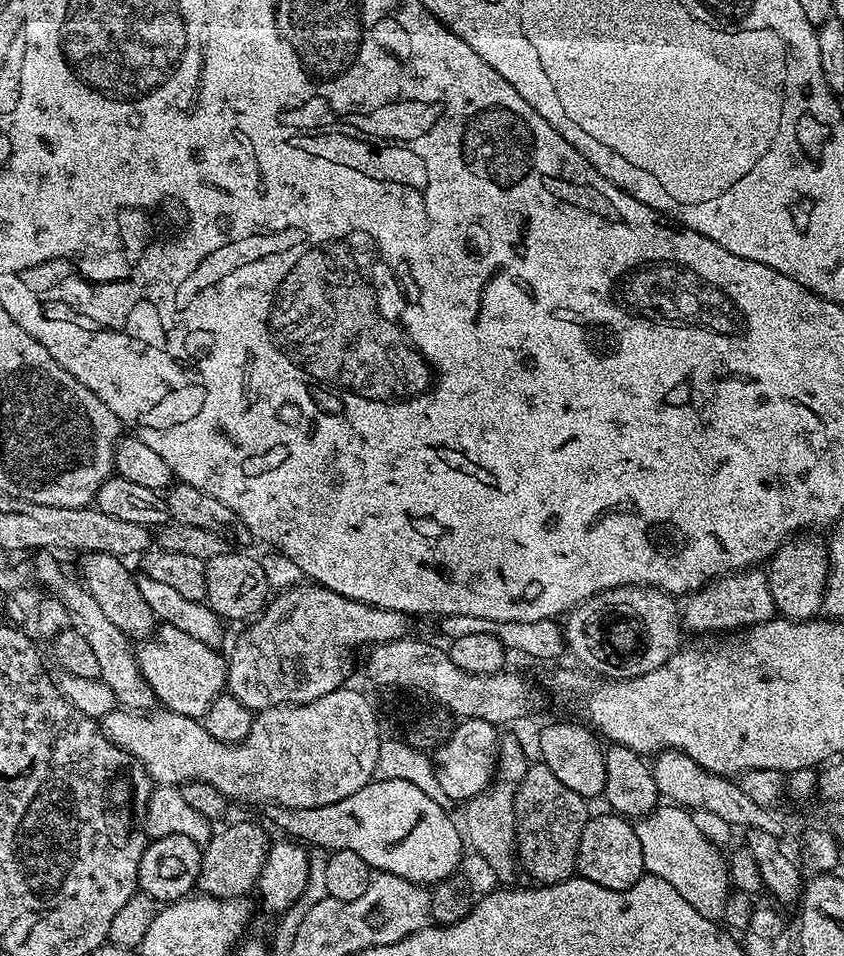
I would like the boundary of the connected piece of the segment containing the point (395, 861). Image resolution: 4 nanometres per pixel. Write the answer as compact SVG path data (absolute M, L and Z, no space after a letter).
M373 778L366 786L362 786L362 790L354 790L350 798L342 798L342 802L330 802L330 806L287 808L268 802L263 808L265 818L274 827L281 828L288 835L285 837L305 845L317 844L316 848L320 850L354 850L354 854L359 854L377 873L398 874L398 878L406 878L415 884L435 886L446 877L457 875L459 868L456 867L464 856L464 848L466 852L465 837L458 824L456 829L455 822L448 817L449 809L434 802L434 799L424 794L418 786L404 780Z

